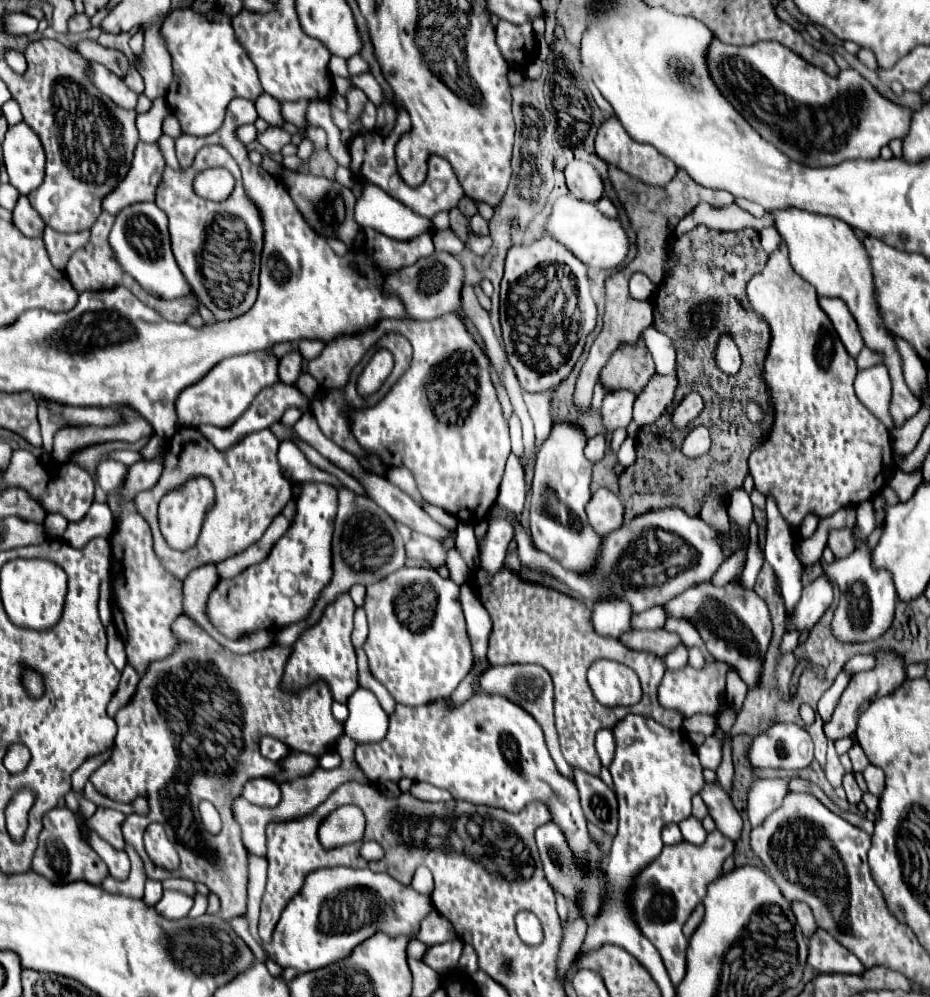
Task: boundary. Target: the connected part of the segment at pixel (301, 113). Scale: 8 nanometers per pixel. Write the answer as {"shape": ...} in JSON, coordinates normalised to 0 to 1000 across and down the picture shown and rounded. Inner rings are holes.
{"shape":[[[302,102],[304,120],[311,124],[317,124],[317,126],[326,126],[330,104],[332,102]]]}

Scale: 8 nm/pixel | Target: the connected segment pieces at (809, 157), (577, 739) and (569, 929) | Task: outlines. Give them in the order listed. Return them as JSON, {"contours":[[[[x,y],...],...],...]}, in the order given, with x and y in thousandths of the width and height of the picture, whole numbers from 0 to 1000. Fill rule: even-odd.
{"contours":[[[[771,38],[762,48],[762,72],[786,104],[799,114],[799,118],[851,160],[868,166],[904,164],[906,160],[939,160],[945,158],[949,146],[958,140],[971,140],[980,126],[980,108],[962,104],[945,94],[922,70],[906,70],[900,78],[868,64],[861,56],[851,52],[838,42],[814,42],[810,46],[784,46]]],[[[541,570],[532,578],[526,578],[522,572],[515,572],[509,586],[515,588],[517,604],[530,622],[524,662],[530,668],[575,664],[592,676],[597,686],[597,726],[605,758],[614,770],[623,770],[631,776],[642,778],[646,772],[646,764],[640,754],[640,736],[646,730],[659,730],[676,714],[702,720],[722,732],[732,732],[737,718],[732,714],[717,712],[706,704],[706,686],[715,676],[713,662],[700,654],[681,654],[668,644],[644,638],[640,630],[635,630],[635,612],[627,604],[577,586],[560,584],[545,570]],[[642,660],[659,660],[681,670],[689,682],[691,702],[676,710],[646,708],[638,700],[629,678],[631,670]]],[[[627,921],[616,923],[612,929],[608,929],[605,933],[605,947],[601,951],[601,977],[608,979],[616,959],[620,957],[620,953],[625,951],[627,943],[629,943],[629,935],[631,935],[631,925]]]]}

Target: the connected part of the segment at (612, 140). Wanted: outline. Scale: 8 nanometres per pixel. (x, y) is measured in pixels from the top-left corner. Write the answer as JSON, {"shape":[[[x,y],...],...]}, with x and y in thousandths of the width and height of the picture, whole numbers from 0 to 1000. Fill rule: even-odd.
{"shape":[[[661,116],[653,118],[653,120],[646,124],[646,128],[644,128],[642,136],[640,136],[640,154],[642,154],[646,160],[651,160],[653,164],[663,166],[663,169],[668,169],[670,173],[674,173],[676,177],[687,179],[687,181],[691,181],[691,183],[696,183],[696,185],[702,185],[702,187],[715,187],[715,185],[719,185],[722,179],[724,179],[726,173],[728,173],[728,166],[726,166],[719,158],[715,158],[713,154],[709,154],[702,146],[698,146],[698,144],[687,144],[687,142],[678,140],[678,136],[672,132],[672,128],[668,126],[668,122],[666,122]]]}

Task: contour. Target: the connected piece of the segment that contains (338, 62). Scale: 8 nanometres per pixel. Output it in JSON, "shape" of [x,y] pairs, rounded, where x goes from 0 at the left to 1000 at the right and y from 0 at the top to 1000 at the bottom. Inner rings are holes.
{"shape":[[[358,56],[356,62],[354,62],[354,70],[358,76],[367,76],[367,78],[377,78],[375,70],[373,70],[373,62],[369,58],[362,58]]]}

